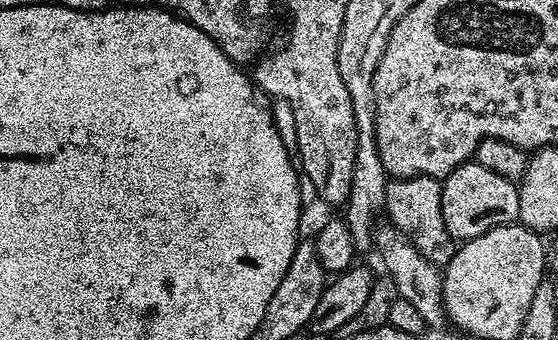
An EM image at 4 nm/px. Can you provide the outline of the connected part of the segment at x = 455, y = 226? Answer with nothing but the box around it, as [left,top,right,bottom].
[441,160,518,240]

